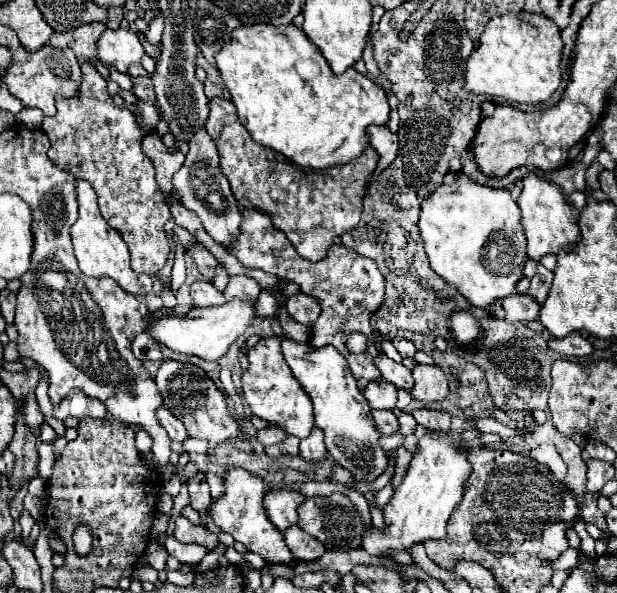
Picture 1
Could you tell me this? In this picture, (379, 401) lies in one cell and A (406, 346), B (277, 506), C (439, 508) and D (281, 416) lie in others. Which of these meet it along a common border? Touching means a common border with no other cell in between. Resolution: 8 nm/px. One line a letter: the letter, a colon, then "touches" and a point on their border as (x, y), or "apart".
A: apart
B: apart
C: apart
D: apart

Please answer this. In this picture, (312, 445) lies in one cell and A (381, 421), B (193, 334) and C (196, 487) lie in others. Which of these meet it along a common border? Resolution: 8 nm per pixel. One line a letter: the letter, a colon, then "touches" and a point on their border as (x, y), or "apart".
A: apart
B: apart
C: apart

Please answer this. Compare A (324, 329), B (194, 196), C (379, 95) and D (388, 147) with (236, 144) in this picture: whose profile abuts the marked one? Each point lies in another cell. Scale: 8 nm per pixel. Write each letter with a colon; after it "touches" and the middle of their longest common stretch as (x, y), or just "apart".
A: touches (287, 237)
B: touches (220, 167)
C: touches (278, 151)
D: touches (377, 158)

